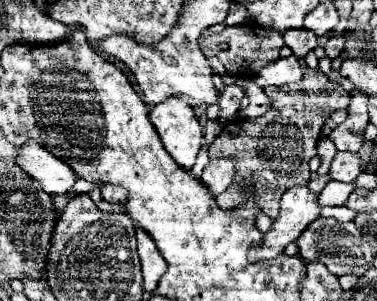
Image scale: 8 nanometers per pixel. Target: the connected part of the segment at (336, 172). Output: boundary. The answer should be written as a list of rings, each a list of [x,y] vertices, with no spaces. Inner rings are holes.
[[[337,152],[331,162],[331,178],[339,182],[355,182],[361,174],[361,158],[357,152]]]

